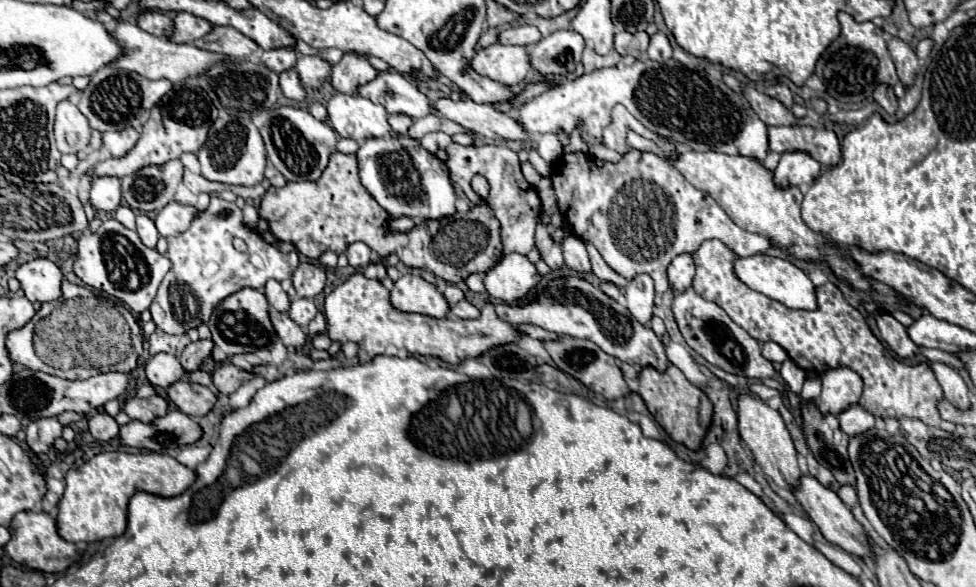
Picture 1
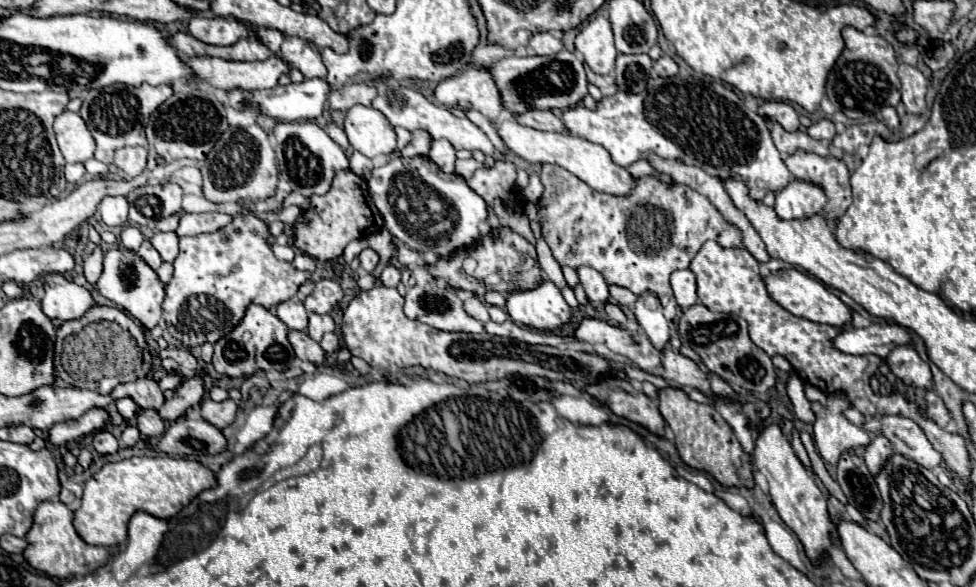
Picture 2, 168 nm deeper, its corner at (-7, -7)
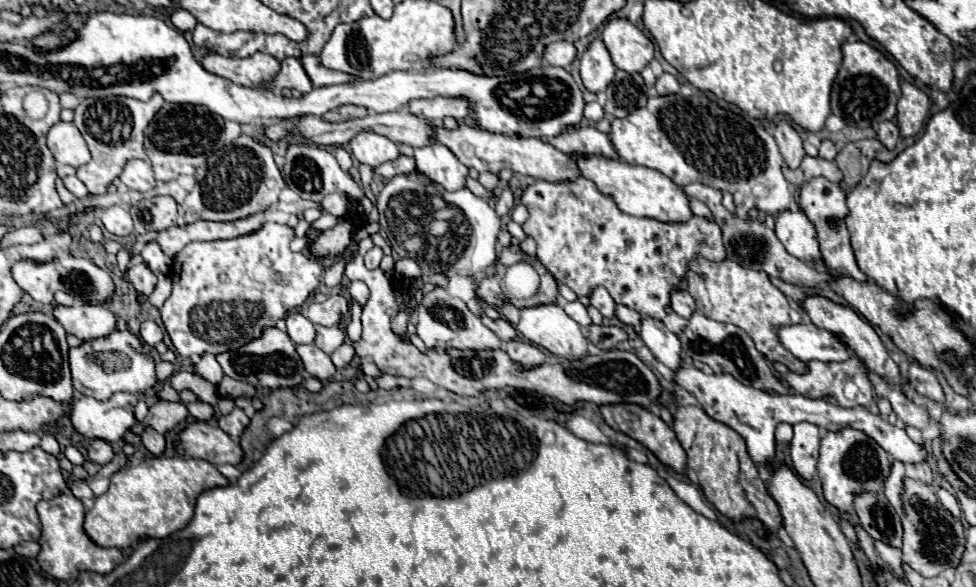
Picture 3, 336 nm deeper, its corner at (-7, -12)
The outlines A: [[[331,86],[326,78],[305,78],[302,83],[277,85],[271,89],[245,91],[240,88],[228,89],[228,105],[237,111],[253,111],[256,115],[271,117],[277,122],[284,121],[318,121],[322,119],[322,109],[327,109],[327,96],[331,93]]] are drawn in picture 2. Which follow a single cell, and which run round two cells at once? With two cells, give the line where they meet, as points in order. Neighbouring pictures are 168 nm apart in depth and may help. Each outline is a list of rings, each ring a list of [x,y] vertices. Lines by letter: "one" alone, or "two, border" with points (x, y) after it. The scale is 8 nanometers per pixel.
A: one

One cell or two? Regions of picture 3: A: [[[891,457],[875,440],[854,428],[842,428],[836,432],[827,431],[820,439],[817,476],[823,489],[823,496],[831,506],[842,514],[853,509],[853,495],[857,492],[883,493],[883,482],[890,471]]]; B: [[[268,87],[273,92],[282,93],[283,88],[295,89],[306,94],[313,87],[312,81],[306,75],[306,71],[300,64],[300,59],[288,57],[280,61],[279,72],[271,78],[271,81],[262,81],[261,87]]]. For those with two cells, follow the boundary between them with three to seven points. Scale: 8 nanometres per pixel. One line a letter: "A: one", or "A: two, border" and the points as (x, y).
A: one
B: one

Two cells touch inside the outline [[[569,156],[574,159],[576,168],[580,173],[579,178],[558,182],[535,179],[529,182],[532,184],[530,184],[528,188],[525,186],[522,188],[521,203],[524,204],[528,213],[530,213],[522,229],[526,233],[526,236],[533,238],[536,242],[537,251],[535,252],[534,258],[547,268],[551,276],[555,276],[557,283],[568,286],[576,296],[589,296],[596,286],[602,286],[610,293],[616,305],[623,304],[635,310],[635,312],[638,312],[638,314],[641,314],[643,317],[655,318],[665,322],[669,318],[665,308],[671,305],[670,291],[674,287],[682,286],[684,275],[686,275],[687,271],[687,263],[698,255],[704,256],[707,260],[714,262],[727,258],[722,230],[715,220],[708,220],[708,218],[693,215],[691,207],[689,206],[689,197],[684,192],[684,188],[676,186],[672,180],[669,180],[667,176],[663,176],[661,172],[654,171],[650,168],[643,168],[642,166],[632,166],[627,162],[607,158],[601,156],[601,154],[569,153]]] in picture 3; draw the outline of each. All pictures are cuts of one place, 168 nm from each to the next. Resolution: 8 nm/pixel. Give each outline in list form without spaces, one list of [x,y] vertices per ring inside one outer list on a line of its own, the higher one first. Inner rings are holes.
[[[569,153],[580,177],[593,182],[603,196],[608,196],[621,212],[637,217],[655,218],[662,222],[683,222],[693,216],[689,197],[683,187],[678,187],[661,172],[642,166],[632,166],[619,159],[601,154]]]
[[[584,177],[558,182],[535,179],[529,183],[532,184],[528,188],[524,186],[521,194],[521,203],[530,213],[522,229],[536,242],[534,258],[547,268],[551,276],[555,276],[557,283],[568,286],[576,296],[589,296],[596,286],[602,286],[616,305],[623,304],[643,317],[665,322],[669,318],[665,308],[671,305],[670,291],[682,286],[687,263],[698,255],[714,262],[727,258],[722,230],[715,220],[693,215],[683,222],[662,222],[625,214]]]

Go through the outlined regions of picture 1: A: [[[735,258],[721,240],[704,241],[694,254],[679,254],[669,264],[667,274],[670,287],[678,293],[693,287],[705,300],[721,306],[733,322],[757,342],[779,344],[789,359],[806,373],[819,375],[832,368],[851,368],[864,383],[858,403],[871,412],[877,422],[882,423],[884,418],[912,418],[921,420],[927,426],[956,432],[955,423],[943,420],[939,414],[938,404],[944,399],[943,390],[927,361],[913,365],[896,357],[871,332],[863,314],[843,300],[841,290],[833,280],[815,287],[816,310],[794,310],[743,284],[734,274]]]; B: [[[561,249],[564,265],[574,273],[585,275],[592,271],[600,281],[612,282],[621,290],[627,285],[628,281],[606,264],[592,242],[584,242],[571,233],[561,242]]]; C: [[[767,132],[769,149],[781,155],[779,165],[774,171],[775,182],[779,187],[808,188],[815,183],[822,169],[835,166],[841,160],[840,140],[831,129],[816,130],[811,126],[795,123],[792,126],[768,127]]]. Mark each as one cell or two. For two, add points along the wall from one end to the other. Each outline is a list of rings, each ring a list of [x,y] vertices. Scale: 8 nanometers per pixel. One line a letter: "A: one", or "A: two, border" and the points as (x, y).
A: two, border (692, 254), (695, 269), (691, 283), (692, 286)
B: two, border (585, 242), (584, 245), (591, 270)
C: two, border (780, 153), (787, 150), (806, 151), (820, 163), (822, 168)

